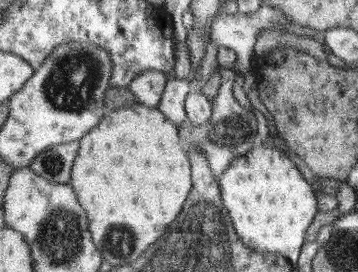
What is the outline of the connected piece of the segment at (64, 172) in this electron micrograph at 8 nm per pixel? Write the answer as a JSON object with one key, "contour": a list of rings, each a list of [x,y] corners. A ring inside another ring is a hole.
{"contour":[[[70,142],[44,150],[30,167],[52,182],[70,184],[80,145],[80,142]]]}

